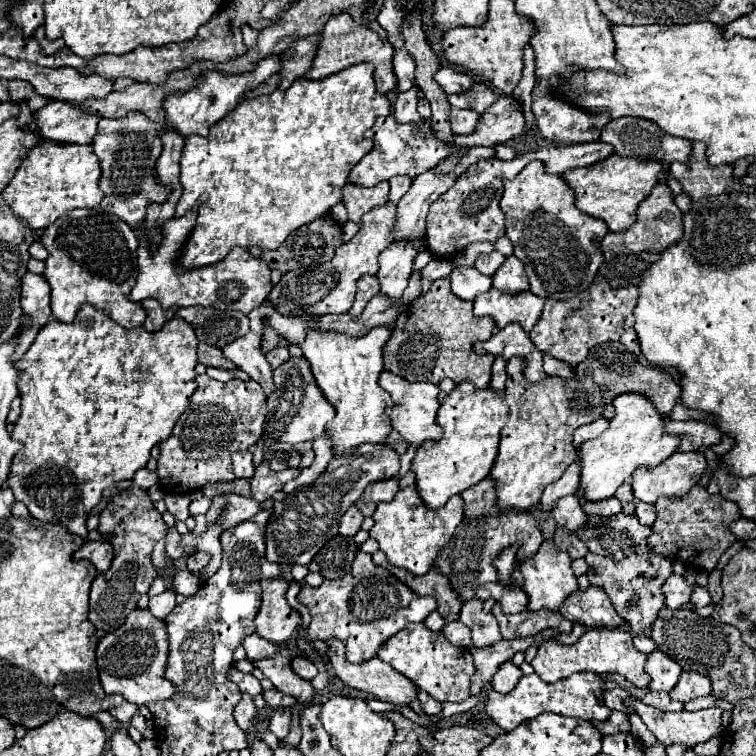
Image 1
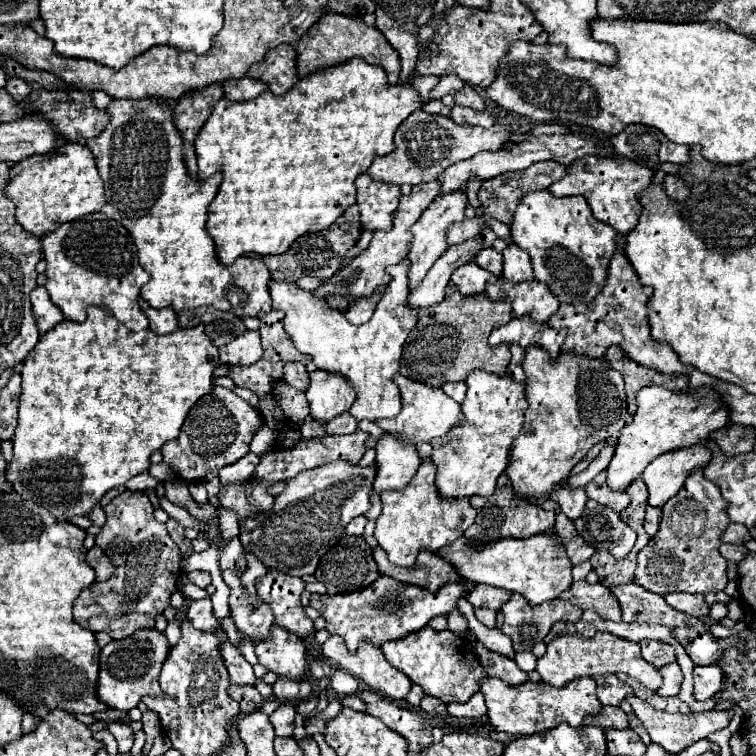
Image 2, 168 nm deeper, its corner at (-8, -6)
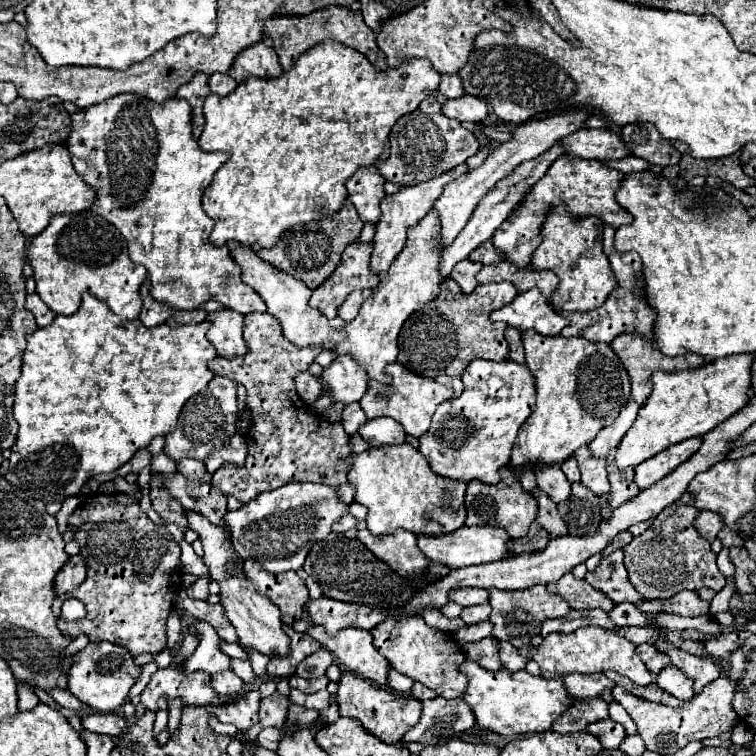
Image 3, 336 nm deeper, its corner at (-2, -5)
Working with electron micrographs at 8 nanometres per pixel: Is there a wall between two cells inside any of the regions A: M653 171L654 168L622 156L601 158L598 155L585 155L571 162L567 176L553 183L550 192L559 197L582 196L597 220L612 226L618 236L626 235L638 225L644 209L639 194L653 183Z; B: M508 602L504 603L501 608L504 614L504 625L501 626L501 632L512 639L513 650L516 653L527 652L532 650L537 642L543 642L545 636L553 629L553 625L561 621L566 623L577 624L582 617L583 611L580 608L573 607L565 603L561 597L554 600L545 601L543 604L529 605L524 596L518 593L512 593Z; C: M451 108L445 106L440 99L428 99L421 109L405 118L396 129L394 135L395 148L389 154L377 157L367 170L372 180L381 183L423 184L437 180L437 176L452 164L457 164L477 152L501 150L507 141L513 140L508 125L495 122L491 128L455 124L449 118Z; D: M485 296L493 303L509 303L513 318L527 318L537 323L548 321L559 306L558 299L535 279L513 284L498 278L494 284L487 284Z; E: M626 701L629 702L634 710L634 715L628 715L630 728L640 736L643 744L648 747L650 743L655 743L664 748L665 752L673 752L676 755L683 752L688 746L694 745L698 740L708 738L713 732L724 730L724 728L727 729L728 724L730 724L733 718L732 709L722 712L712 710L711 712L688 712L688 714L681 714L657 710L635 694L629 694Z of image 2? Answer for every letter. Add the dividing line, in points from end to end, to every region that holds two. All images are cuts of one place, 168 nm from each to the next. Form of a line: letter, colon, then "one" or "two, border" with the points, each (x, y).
A: one
B: one
C: two, border (422, 107), (428, 113), (448, 116)
D: one
E: two, border (634, 715), (643, 725), (652, 742)

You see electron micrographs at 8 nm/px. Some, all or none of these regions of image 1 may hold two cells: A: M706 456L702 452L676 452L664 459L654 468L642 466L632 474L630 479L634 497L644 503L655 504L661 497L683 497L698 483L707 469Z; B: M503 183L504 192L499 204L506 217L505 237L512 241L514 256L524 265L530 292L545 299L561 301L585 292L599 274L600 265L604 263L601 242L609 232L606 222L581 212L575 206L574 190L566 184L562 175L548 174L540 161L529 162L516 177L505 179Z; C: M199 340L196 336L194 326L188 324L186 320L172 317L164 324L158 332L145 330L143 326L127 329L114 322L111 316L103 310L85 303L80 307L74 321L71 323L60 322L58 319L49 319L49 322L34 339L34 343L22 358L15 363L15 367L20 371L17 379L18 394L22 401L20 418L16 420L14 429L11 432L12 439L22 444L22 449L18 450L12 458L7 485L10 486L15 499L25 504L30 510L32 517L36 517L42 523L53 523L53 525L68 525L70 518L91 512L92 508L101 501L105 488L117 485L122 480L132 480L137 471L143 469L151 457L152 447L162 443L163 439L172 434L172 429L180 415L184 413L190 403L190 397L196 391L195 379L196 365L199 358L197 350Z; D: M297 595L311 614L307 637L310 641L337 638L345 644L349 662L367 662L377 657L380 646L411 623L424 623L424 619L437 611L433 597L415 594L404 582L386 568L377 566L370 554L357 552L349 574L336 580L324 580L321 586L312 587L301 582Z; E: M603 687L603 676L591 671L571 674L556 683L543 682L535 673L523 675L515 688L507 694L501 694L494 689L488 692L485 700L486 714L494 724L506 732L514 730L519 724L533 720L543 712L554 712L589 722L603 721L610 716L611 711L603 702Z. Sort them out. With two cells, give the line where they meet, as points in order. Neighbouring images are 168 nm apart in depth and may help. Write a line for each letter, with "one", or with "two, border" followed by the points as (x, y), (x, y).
A: one
B: one
C: one
D: one
E: one

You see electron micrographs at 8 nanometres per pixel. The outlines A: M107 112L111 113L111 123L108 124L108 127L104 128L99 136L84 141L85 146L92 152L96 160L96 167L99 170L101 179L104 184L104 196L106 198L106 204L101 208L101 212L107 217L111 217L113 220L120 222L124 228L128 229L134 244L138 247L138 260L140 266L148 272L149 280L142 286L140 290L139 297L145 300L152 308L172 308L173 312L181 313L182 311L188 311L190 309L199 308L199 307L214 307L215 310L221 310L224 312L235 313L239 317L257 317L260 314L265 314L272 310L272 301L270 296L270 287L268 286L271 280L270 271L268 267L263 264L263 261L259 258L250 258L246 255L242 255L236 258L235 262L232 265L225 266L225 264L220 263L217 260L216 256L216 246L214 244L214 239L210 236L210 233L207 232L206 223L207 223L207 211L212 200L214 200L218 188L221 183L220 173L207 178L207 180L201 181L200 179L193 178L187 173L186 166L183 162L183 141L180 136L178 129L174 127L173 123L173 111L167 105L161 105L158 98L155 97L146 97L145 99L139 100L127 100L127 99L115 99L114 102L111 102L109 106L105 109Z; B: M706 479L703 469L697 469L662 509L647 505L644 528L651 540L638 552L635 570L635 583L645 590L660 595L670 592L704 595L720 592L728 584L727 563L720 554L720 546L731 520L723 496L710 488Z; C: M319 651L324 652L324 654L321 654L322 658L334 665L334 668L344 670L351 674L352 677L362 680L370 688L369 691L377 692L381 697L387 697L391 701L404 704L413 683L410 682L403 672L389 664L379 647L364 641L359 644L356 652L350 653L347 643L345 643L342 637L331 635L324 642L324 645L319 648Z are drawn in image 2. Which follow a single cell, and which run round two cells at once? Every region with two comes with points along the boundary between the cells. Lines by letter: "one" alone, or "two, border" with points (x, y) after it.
A: one
B: two, border (661, 509), (659, 526), (651, 537)
C: one

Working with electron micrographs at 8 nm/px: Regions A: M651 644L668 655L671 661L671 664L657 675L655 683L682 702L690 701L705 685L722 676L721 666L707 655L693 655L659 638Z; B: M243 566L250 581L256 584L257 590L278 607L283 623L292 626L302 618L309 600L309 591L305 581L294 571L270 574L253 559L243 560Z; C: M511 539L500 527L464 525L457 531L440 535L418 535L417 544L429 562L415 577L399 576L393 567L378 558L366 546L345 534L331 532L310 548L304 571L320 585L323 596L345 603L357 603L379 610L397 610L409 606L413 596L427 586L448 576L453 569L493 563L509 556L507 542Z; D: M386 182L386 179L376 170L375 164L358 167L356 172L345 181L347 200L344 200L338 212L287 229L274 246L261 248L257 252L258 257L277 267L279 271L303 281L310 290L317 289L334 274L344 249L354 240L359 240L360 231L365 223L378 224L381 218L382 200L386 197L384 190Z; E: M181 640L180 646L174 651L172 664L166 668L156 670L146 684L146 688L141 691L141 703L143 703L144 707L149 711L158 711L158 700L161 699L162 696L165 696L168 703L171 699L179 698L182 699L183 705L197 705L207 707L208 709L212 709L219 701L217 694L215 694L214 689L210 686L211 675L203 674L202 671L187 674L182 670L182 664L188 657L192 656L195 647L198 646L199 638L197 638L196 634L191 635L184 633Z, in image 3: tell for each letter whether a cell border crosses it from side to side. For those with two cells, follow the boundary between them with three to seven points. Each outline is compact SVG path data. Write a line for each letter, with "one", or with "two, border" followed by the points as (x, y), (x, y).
A: two, border (671, 664), (677, 666), (693, 680), (692, 688), (695, 692)
B: one
C: two, border (429, 560), (443, 562), (452, 569)
D: two, border (347, 200), (355, 211), (364, 223)
E: one

